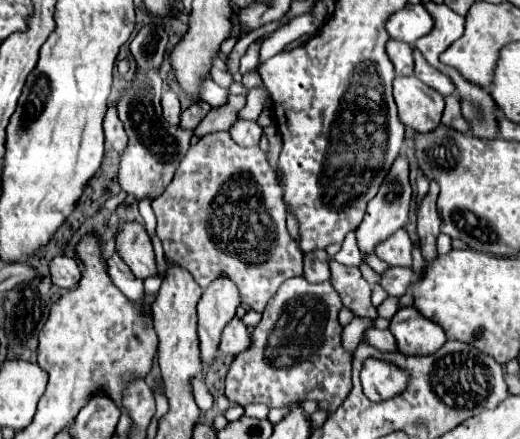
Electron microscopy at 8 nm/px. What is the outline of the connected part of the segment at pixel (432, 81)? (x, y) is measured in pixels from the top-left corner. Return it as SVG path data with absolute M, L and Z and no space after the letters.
M414 49L414 63L416 63L414 73L416 73L416 77L418 77L422 83L426 83L428 87L436 89L436 91L438 91L440 95L444 95L444 97L454 93L452 81L450 81L444 73L440 73L438 69L430 67L430 63L422 57L422 53L420 53L418 49Z

